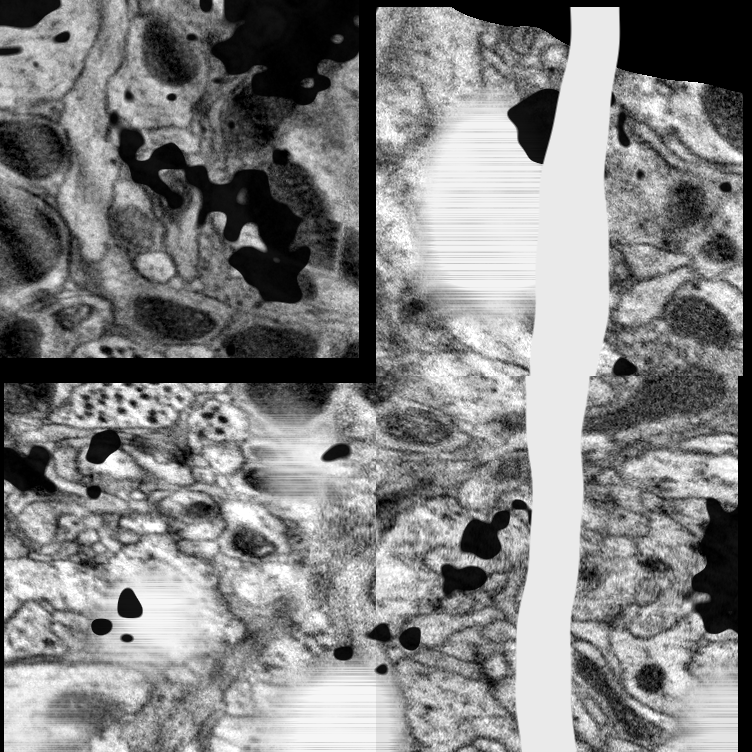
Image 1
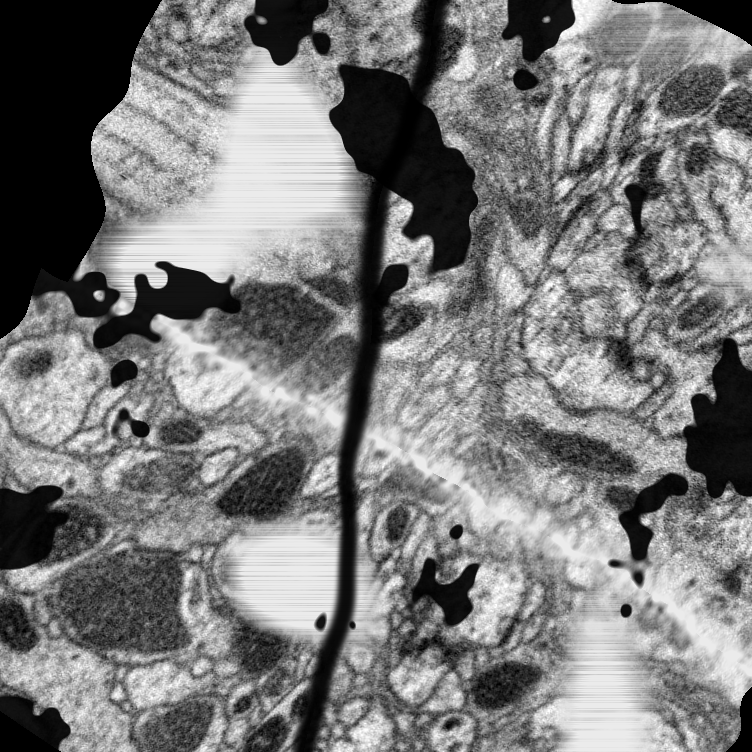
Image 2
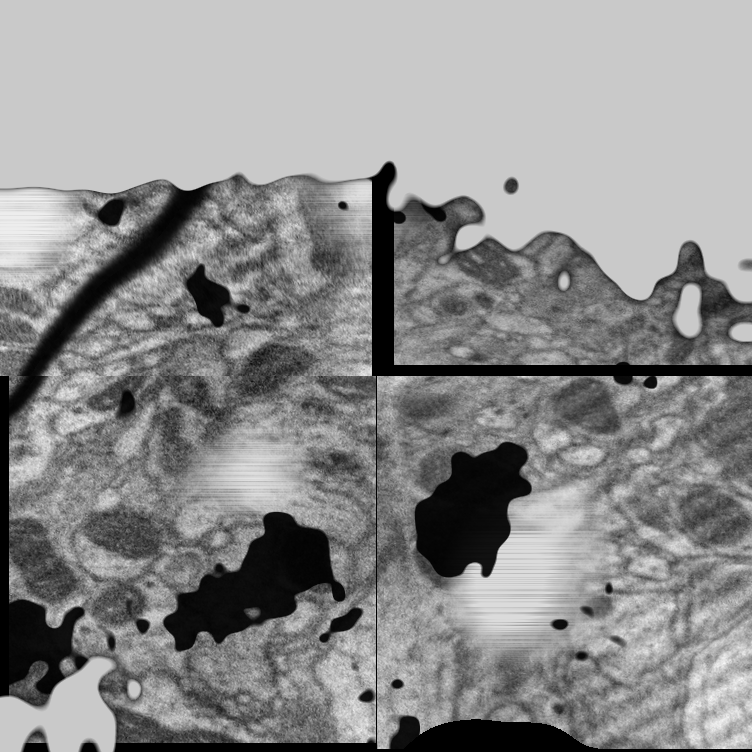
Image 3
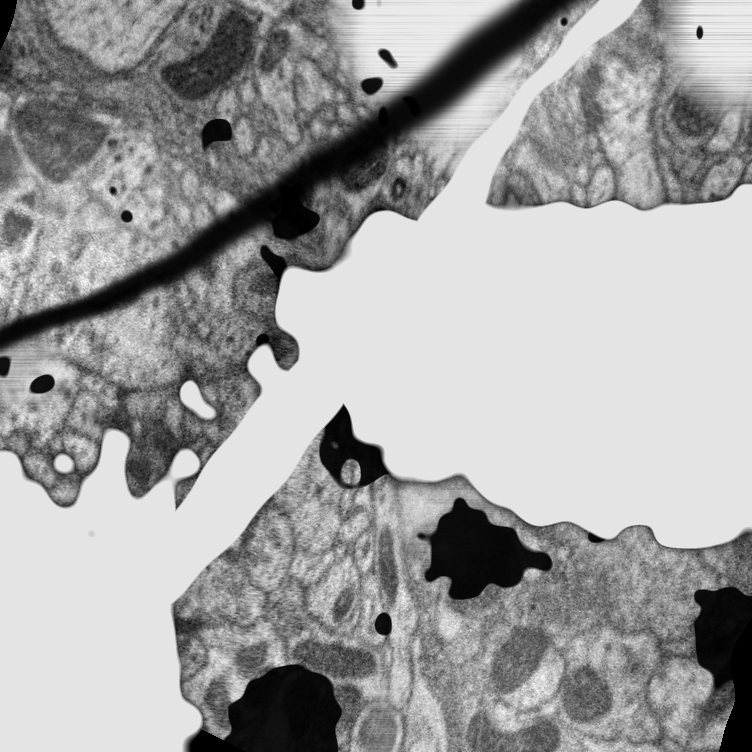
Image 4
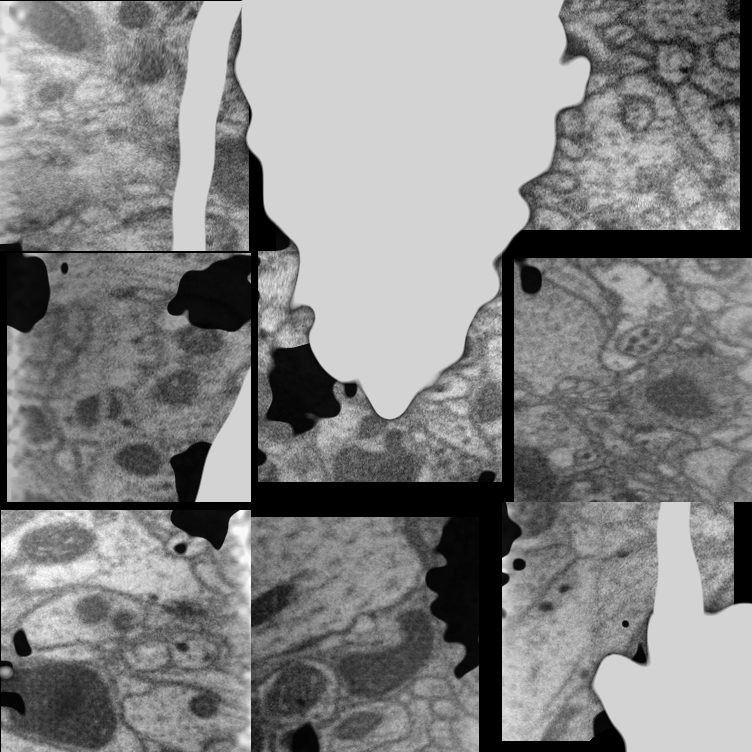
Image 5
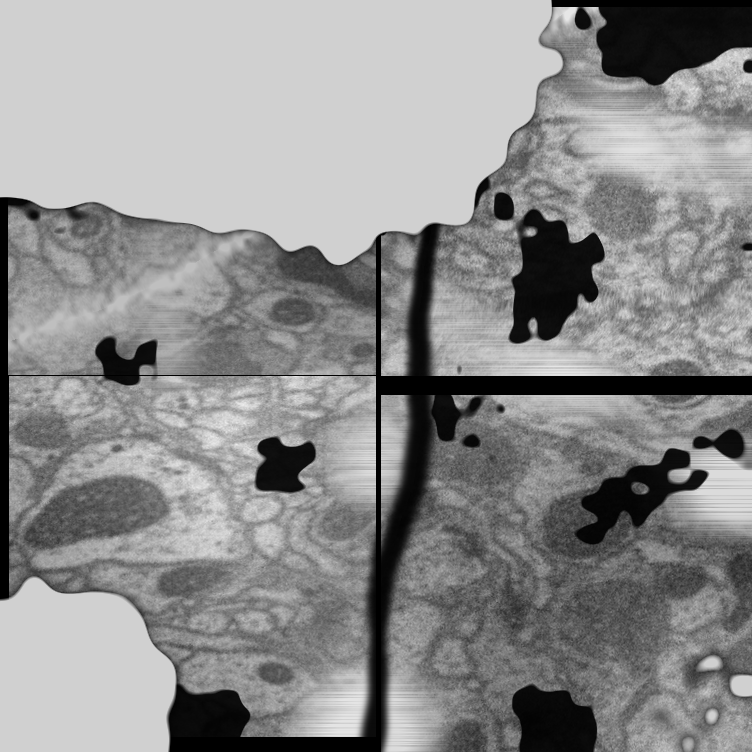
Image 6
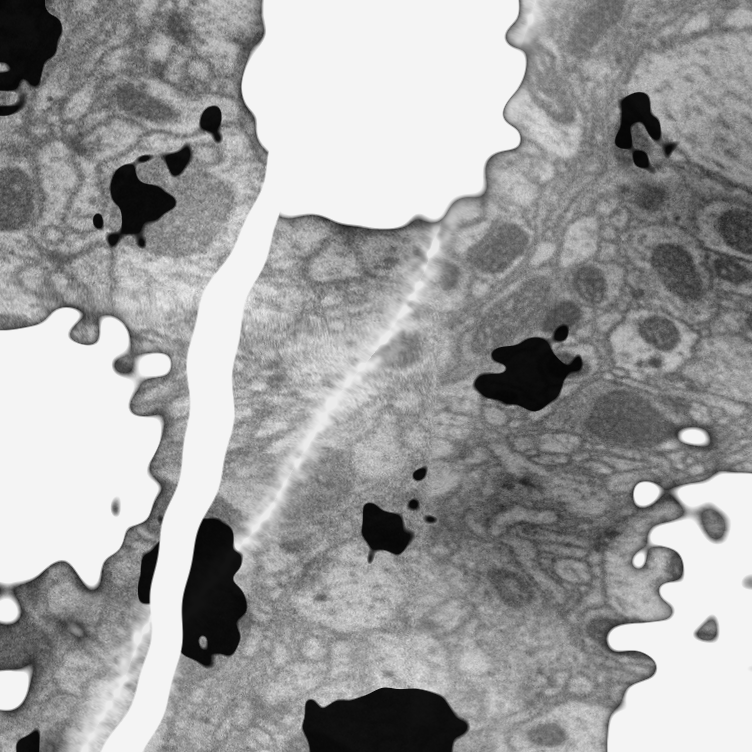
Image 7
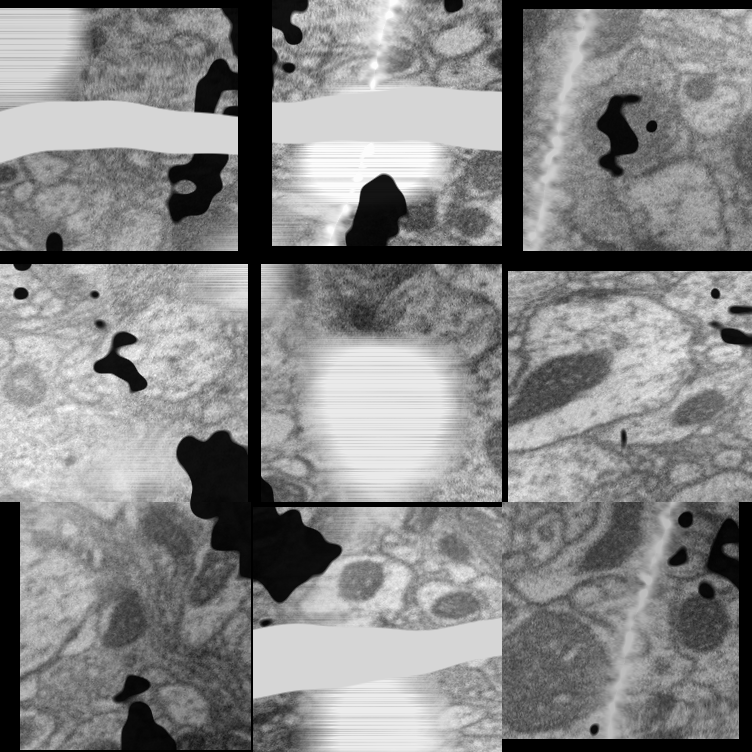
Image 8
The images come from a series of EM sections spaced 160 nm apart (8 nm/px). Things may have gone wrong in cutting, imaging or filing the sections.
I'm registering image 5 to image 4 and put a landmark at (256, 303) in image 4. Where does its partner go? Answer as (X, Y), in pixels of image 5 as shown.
(169, 9)

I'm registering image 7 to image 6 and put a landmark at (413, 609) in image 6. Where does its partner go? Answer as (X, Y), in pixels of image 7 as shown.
(365, 633)

